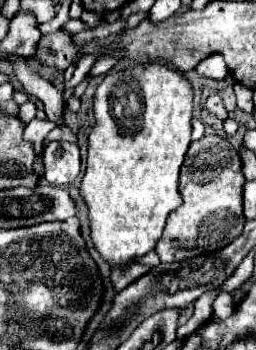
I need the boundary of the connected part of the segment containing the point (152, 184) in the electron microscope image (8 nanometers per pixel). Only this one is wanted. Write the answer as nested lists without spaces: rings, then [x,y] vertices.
[[[163,64],[117,68],[97,86],[93,94],[93,114],[95,126],[89,134],[87,170],[81,182],[81,194],[89,206],[91,236],[97,250],[111,266],[121,266],[133,262],[133,256],[143,256],[155,248],[167,216],[181,204],[177,182],[179,168],[191,144],[193,86],[181,72]]]

